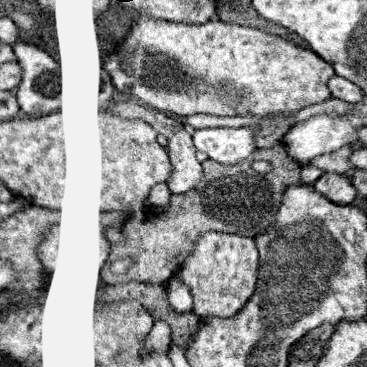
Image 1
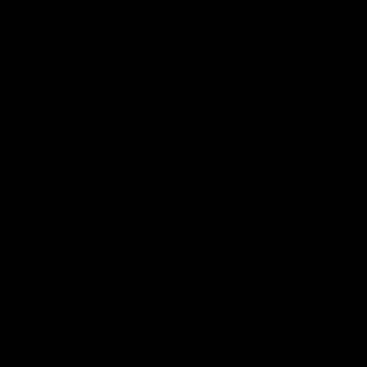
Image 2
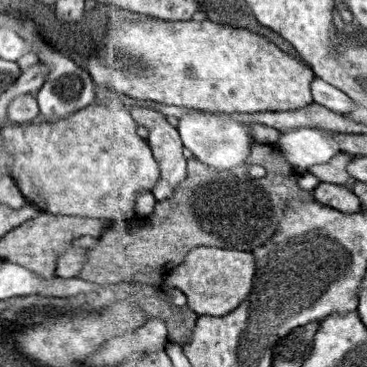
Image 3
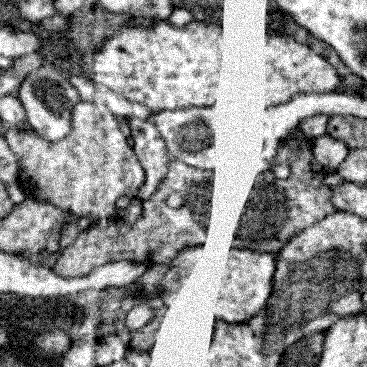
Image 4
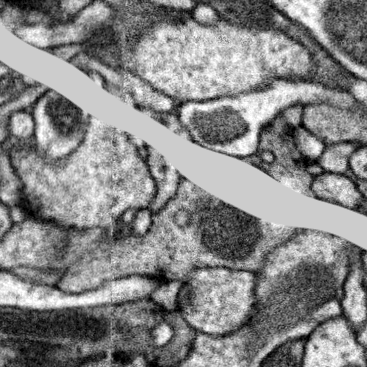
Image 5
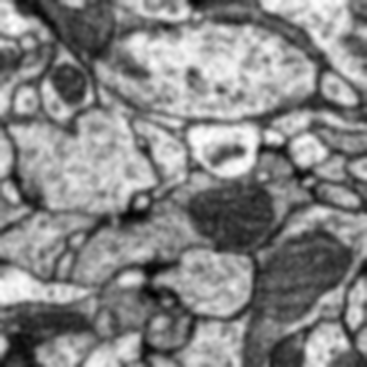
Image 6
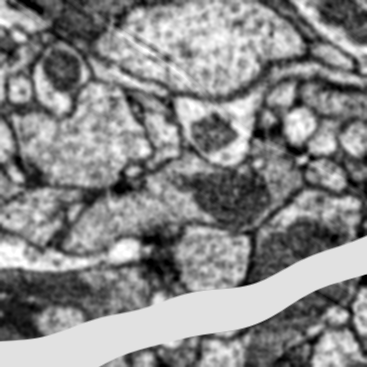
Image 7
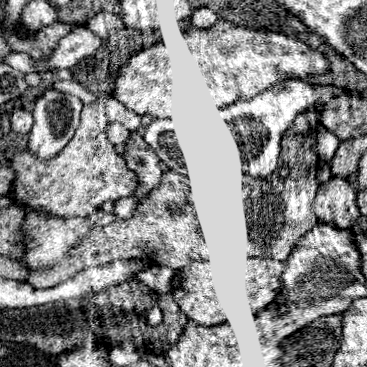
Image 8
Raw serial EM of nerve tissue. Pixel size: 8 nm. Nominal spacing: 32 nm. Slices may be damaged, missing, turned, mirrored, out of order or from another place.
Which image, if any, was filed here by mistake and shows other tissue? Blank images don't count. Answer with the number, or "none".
none

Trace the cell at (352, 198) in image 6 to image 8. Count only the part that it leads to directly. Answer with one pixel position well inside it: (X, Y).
(333, 201)

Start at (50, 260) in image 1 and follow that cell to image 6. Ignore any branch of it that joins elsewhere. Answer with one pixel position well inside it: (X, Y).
(64, 266)

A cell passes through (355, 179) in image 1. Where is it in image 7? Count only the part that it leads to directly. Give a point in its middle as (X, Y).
(359, 171)

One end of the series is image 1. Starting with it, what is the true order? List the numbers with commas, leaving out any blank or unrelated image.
1, 3, 6, 7, 4, 5, 8

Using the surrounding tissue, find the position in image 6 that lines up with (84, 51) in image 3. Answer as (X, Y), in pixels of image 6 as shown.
(85, 43)

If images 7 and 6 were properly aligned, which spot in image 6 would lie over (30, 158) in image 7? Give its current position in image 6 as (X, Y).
(31, 176)

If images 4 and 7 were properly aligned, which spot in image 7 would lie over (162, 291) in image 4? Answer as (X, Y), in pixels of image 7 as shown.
(179, 271)

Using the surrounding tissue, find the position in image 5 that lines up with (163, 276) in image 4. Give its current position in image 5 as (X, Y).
(177, 293)

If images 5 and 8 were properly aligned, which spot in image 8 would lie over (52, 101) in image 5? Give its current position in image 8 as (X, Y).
(50, 99)

